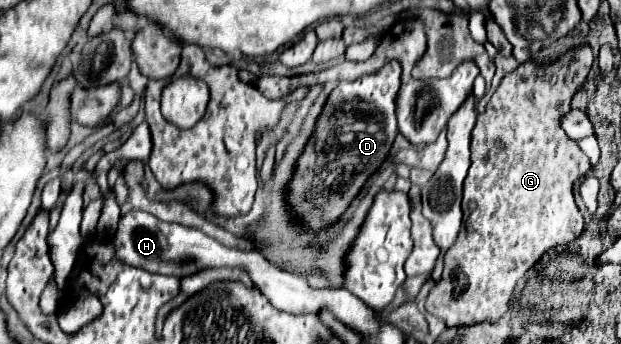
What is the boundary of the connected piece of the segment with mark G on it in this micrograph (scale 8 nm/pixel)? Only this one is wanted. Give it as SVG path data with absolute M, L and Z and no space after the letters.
M578 46L548 66L532 62L520 64L520 68L502 78L486 104L486 112L478 116L470 142L472 166L464 180L464 222L460 238L456 246L448 250L442 278L426 298L426 310L442 318L446 326L470 326L482 320L502 318L508 312L508 300L516 282L540 260L540 256L582 234L584 218L572 200L572 184L588 172L590 160L578 150L576 142L560 130L560 116L570 110L570 100L584 84L592 60L592 50L588 46Z

